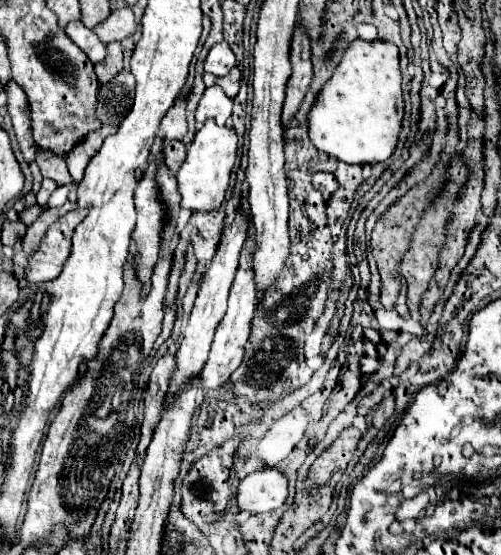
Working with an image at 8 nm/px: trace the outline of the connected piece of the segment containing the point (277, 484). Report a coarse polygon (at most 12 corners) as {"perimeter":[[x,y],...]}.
{"perimeter":[[259,468],[237,488],[239,512],[271,512],[287,500],[287,478]]}

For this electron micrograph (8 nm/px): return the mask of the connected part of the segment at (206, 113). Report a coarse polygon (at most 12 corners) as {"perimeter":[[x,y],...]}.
{"perimeter":[[219,86],[205,88],[195,122],[231,116],[233,100]]}

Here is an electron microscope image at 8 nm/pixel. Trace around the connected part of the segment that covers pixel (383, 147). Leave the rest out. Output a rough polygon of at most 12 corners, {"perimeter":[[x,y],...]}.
{"perimeter":[[353,40],[307,114],[341,162],[393,154],[397,46]]}

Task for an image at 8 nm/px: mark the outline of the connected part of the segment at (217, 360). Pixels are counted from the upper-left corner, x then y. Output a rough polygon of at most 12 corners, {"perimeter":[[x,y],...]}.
{"perimeter":[[249,220],[229,306],[201,372],[205,394],[237,370],[257,306]]}

